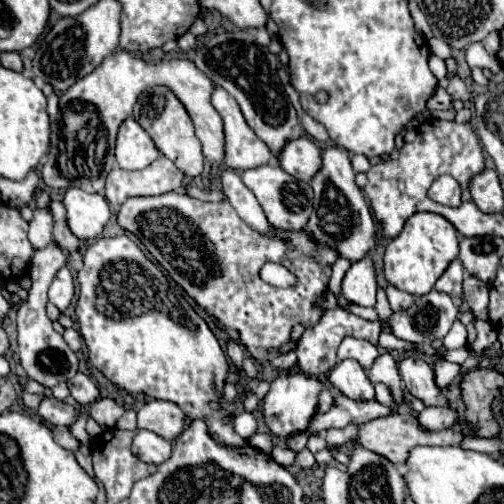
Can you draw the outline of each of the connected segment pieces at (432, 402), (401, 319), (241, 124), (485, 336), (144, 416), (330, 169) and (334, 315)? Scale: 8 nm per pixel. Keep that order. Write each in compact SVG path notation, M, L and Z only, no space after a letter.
M403 356L397 360L399 374L405 382L405 388L427 406L447 406L449 402L435 386L433 368L421 356Z
M431 290L429 294L417 296L407 310L393 312L385 322L397 338L431 344L449 332L457 314L459 308L451 296Z
M217 86L211 104L221 114L225 124L225 166L233 170L247 170L269 164L271 152L267 144L247 126L235 98Z
M475 320L473 324L475 324L475 330L477 330L477 338L471 344L471 348L475 350L477 356L481 356L481 352L497 340L497 330L489 322L483 322L483 320Z
M149 400L137 410L137 428L151 430L165 440L175 440L185 426L185 416L177 404L167 400Z
M343 148L323 150L323 166L317 176L313 176L311 188L315 192L313 214L305 226L309 238L321 248L337 250L339 258L347 258L351 262L365 258L375 248L375 224L363 192L355 184L355 170L351 166L349 152Z
M333 308L333 310L327 310L319 322L311 328L307 328L303 332L303 336L299 338L297 342L297 366L301 368L301 372L309 372L311 376L319 376L319 374L325 374L329 372L335 364L337 364L337 348L341 344L341 340L345 336L357 336L357 338L363 338L363 340L369 340L371 344L377 344L377 338L379 334L383 332L383 324L381 320L365 320L365 318L359 318L343 308Z

